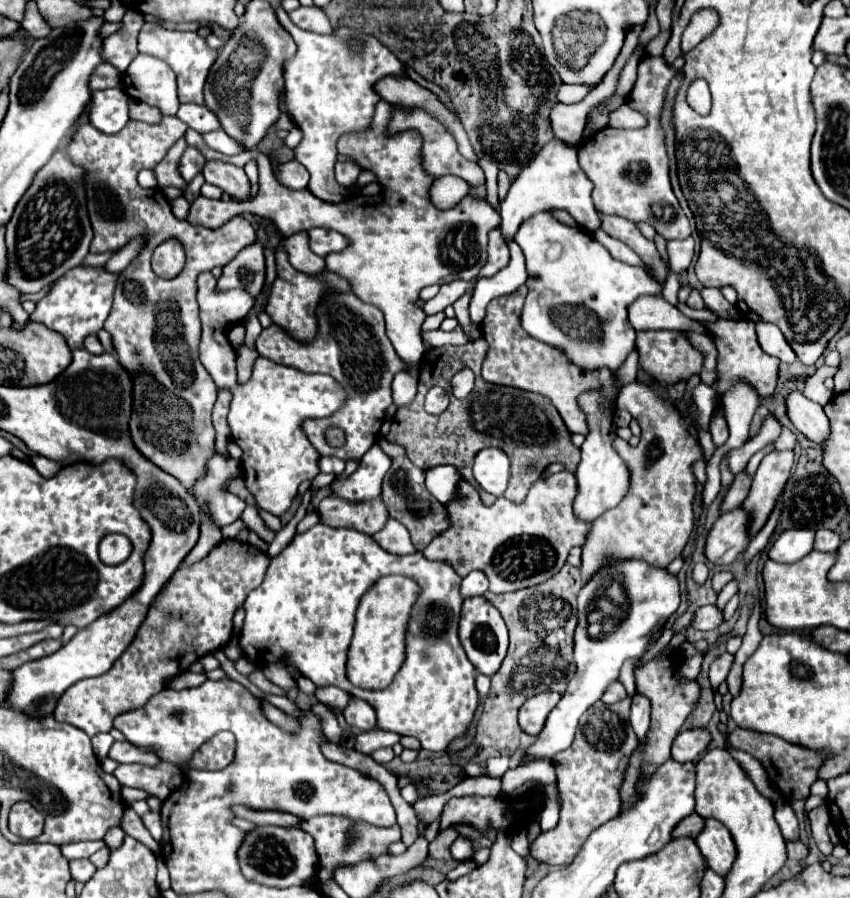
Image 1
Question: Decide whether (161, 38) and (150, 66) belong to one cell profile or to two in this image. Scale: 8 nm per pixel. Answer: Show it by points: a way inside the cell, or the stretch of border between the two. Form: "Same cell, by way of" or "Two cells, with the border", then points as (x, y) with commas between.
Two cells, with the border (140, 54), (158, 57), (159, 59), (165, 61), (166, 64), (170, 65), (170, 68), (173, 69), (176, 75), (177, 93), (180, 104)

